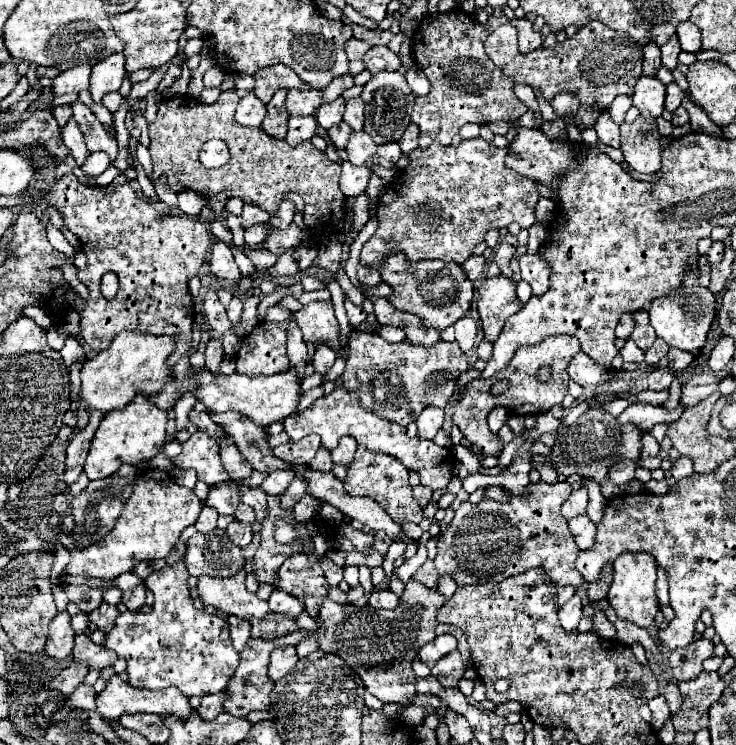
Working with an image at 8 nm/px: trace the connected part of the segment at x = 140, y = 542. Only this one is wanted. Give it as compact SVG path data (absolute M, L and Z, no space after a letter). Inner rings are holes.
M146 470L134 484L132 496L124 502L124 512L120 514L120 520L116 520L112 532L108 532L100 542L88 548L77 549L77 544L70 538L70 534L58 534L58 540L68 550L72 550L72 560L66 570L72 576L96 576L110 580L124 572L130 572L136 562L152 562L166 558L178 542L180 532L196 522L200 510L202 502L198 500L198 496L192 490L176 484L168 472Z

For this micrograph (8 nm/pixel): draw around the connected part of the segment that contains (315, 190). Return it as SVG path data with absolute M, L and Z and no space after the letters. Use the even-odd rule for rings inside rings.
M236 90L222 92L220 98L210 106L200 104L196 98L192 98L188 94L162 98L158 102L156 120L148 126L150 154L152 154L152 164L154 164L152 180L156 180L160 174L166 174L168 176L168 186L174 192L194 190L194 192L204 194L206 198L210 198L210 196L218 194L220 190L224 190L228 196L238 196L244 202L254 202L270 215L276 213L277 207L283 201L286 192L298 192L302 196L304 204L306 204L304 206L304 226L310 230L312 240L320 244L324 238L336 236L338 234L338 224L342 222L342 218L346 214L346 206L344 206L346 198L342 196L342 192L338 188L338 178L340 178L340 170L342 170L340 164L328 160L326 152L320 152L310 142L302 142L296 148L292 148L292 146L288 146L286 140L274 140L268 134L264 134L260 128L248 128L248 126L238 124L234 119L234 114L239 100ZM210 138L220 138L230 148L230 160L222 168L208 170L198 160L200 146Z

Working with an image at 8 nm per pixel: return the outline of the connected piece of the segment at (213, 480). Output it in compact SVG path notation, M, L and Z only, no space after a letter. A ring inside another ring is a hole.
M202 432L192 434L182 444L182 454L176 456L172 462L178 468L194 468L198 472L198 480L206 482L208 486L228 480L228 472L220 462L216 440L202 436Z

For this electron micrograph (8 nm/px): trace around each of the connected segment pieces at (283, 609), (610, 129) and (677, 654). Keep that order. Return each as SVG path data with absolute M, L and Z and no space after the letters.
M274 590L272 596L268 598L268 604L270 604L272 612L288 614L292 618L298 618L302 614L302 610L304 610L300 600L296 600L294 596L290 596L288 592L282 592L282 590Z
M604 110L602 116L598 116L596 124L594 124L596 132L598 132L598 140L602 144L608 144L612 148L620 146L620 132L618 132L618 124L610 118L610 114Z
M700 638L688 644L686 648L676 648L670 654L670 664L676 680L692 680L696 678L704 668L702 662L706 658L714 656L714 642Z

